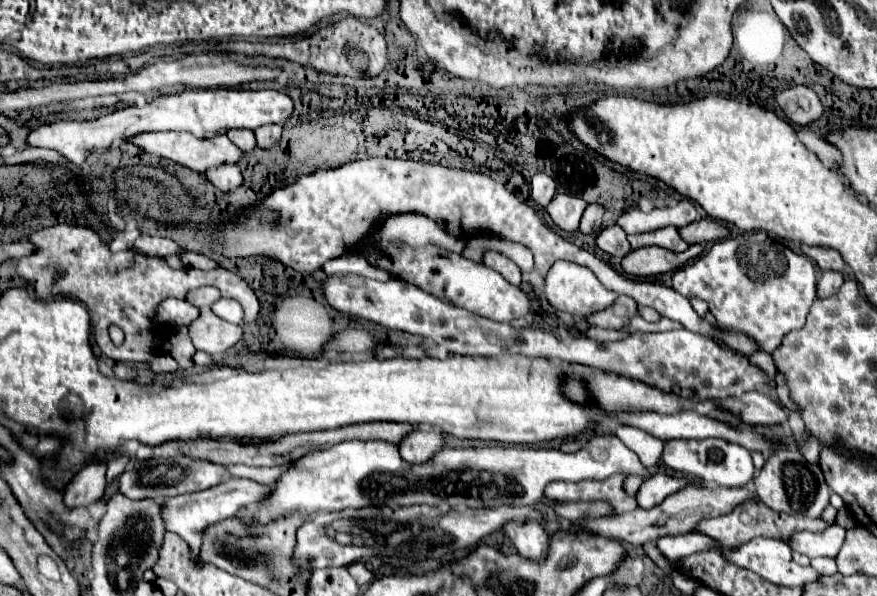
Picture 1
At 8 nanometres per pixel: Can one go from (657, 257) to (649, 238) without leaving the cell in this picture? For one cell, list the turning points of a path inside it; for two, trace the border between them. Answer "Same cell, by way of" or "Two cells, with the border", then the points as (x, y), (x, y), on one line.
Two cells, with the border (637, 248), (660, 246), (673, 252), (681, 253), (685, 252), (690, 245)

